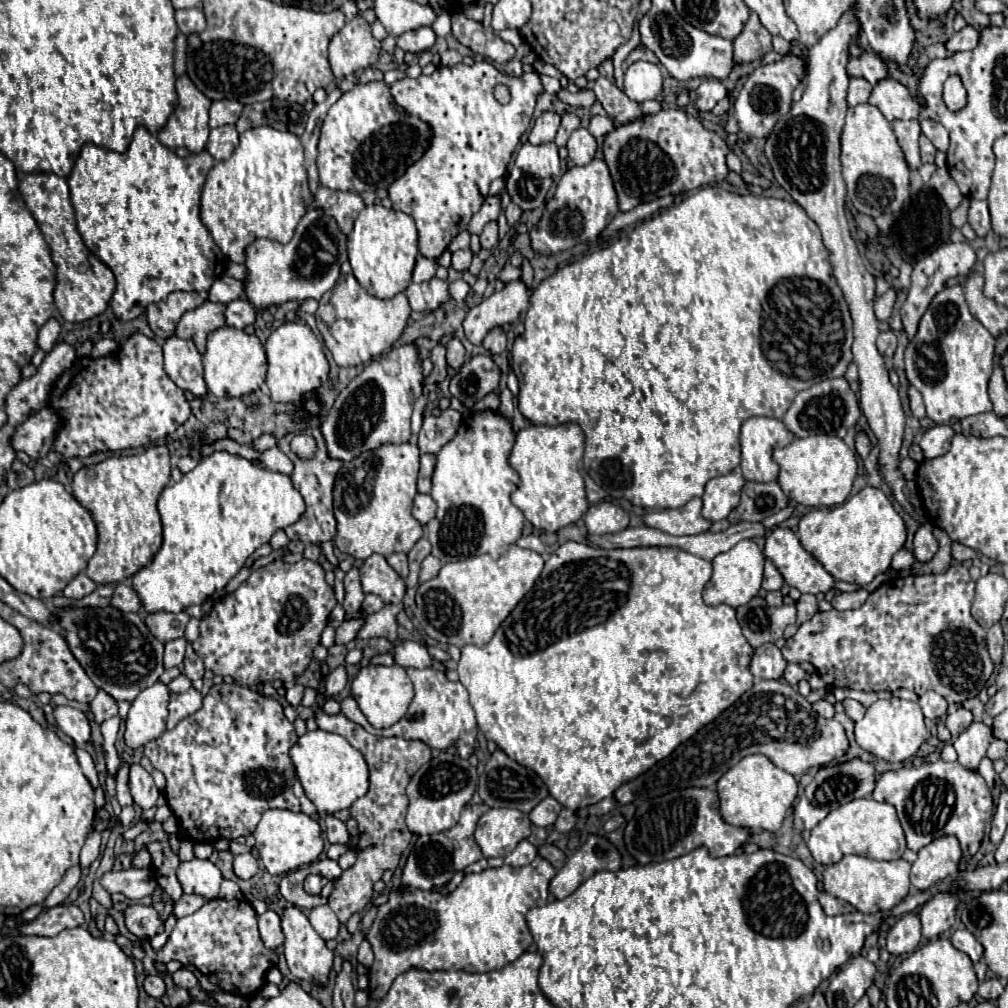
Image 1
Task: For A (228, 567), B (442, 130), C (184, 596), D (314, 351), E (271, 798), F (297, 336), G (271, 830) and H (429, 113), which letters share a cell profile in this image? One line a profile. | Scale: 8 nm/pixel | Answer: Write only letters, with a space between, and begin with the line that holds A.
A C
B H
D F
E
G

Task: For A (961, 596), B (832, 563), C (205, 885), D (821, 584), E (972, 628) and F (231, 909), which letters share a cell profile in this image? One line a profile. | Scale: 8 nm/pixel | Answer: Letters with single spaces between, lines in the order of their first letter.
A E
B
C
D
F

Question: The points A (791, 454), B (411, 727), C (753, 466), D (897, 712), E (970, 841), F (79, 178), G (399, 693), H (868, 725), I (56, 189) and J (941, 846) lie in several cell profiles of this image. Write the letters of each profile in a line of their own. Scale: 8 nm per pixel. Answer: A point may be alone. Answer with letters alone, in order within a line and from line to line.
A
B
C
D H
E
F
G
I
J

